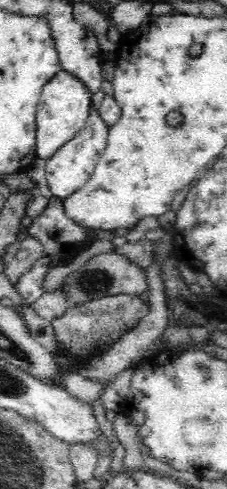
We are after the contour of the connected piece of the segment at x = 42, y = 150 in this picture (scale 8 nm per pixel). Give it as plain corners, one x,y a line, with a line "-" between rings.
61,70
43,88
36,112
36,150
38,158
48,159
85,126
91,108
91,91
77,76

